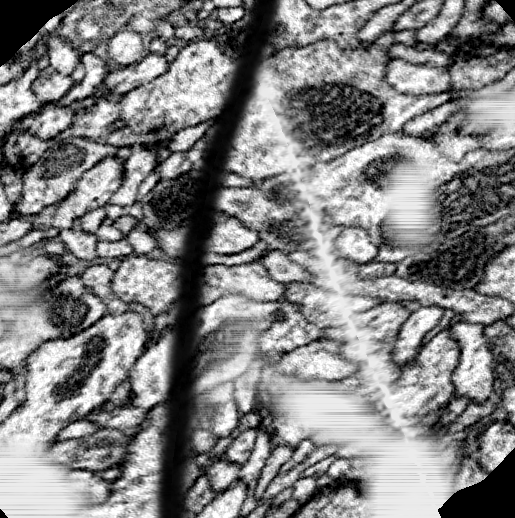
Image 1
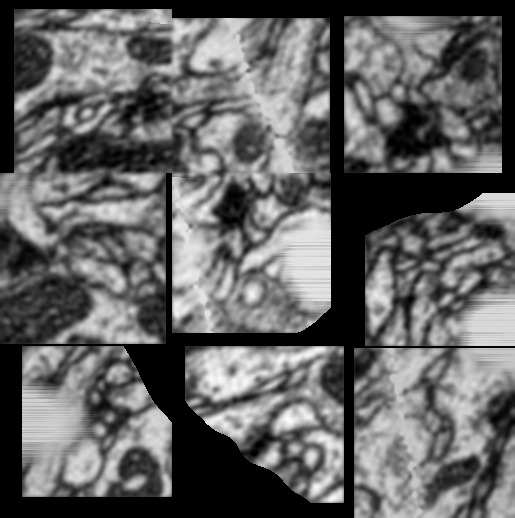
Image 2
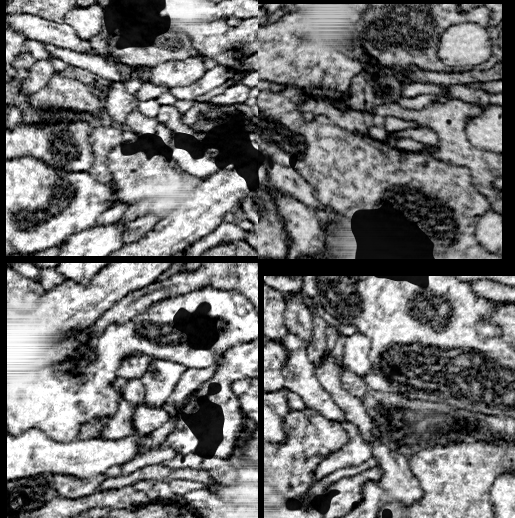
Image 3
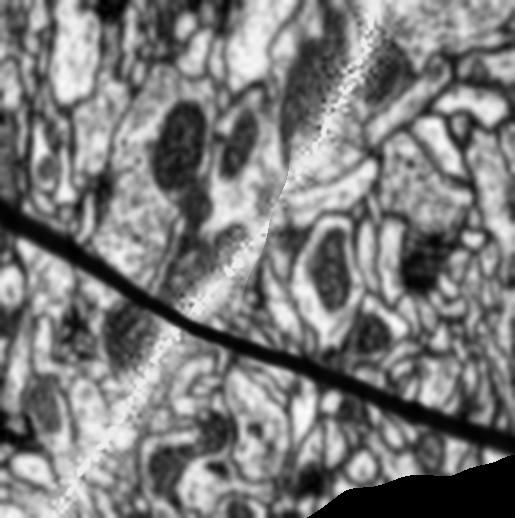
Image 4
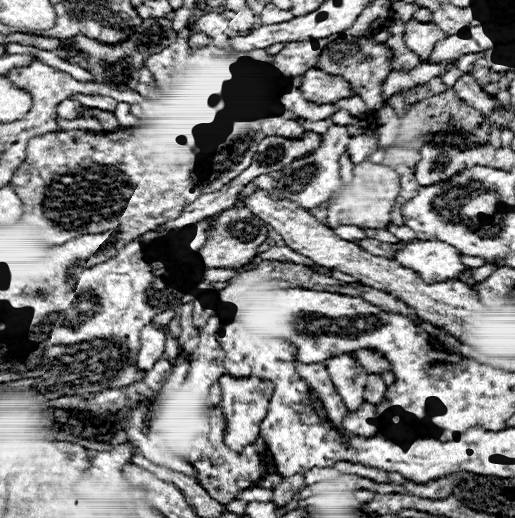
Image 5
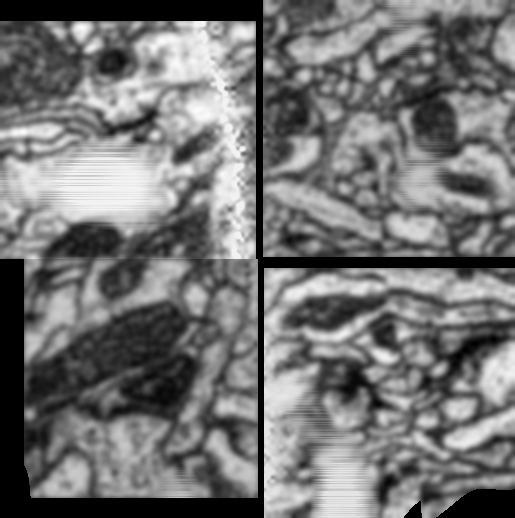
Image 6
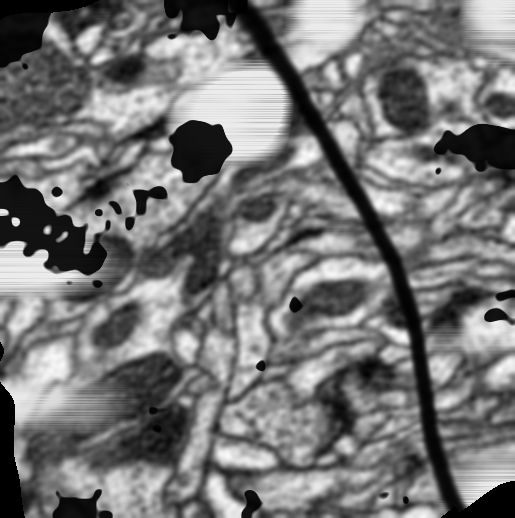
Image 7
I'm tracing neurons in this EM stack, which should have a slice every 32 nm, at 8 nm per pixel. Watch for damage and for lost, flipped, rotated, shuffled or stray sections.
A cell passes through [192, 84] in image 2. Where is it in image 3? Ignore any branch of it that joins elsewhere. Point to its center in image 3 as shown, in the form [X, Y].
[268, 309]

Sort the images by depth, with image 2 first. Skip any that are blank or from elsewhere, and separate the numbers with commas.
2, 5, 3, 1, 6, 7, 4

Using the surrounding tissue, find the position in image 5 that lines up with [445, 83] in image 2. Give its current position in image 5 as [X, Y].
[417, 132]

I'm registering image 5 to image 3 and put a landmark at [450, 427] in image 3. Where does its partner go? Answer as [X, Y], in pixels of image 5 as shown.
[52, 421]

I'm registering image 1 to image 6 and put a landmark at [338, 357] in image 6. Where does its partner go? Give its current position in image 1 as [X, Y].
[256, 380]

